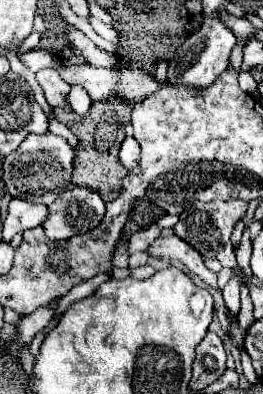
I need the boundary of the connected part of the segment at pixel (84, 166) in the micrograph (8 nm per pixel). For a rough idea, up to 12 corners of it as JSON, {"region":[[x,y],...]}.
{"region":[[94,102],[66,124],[78,138],[72,182],[118,198],[130,104]]}

